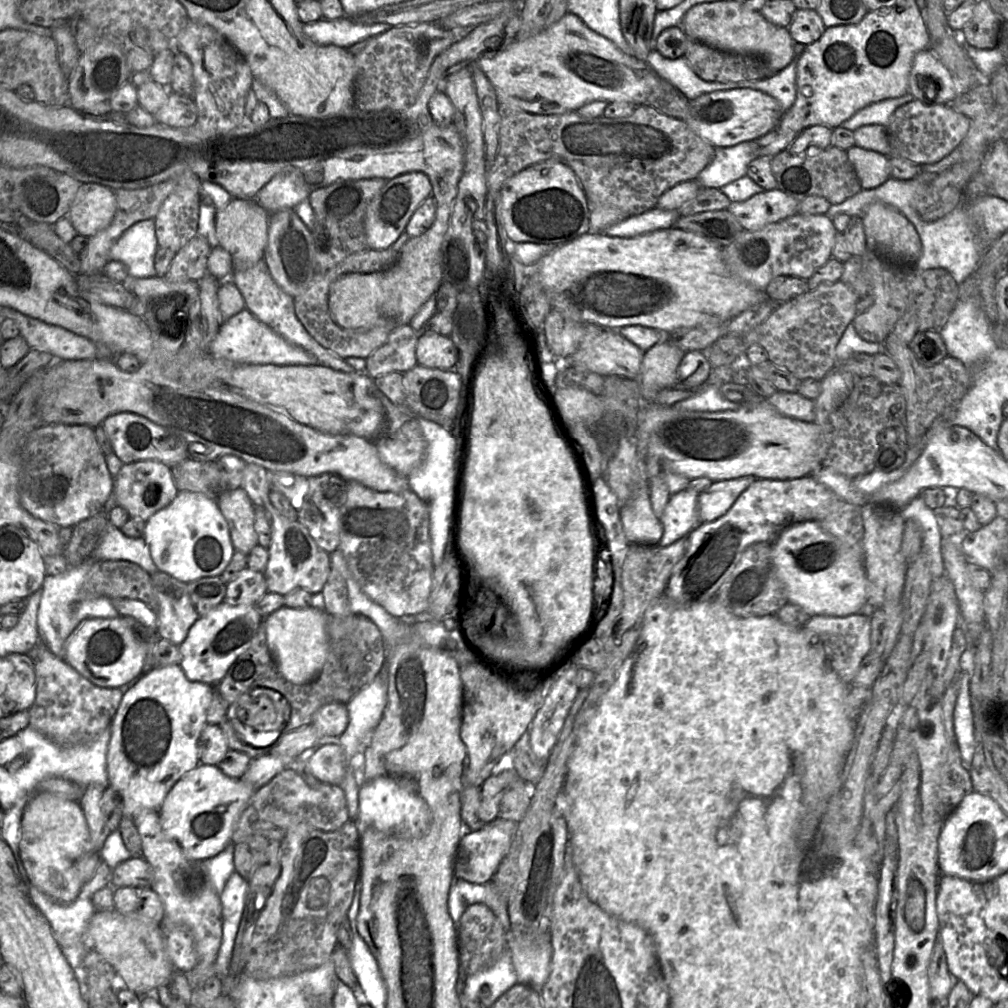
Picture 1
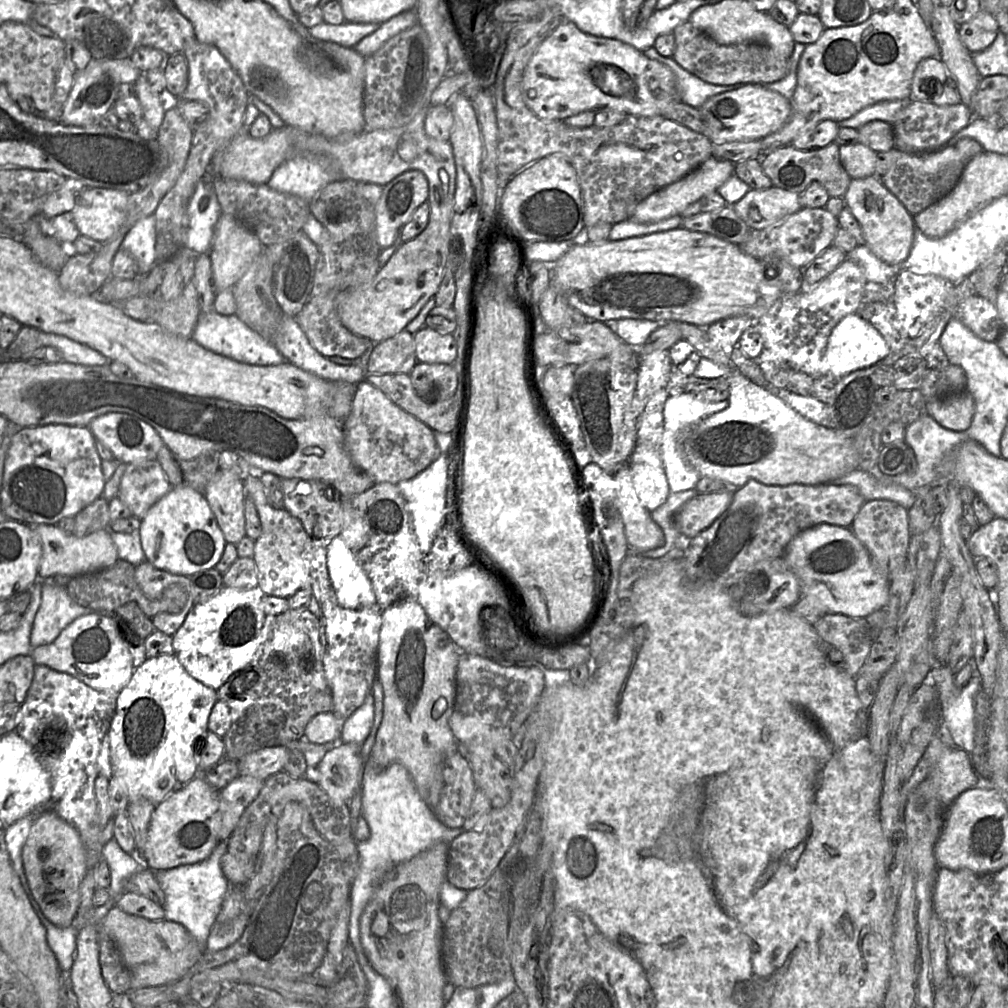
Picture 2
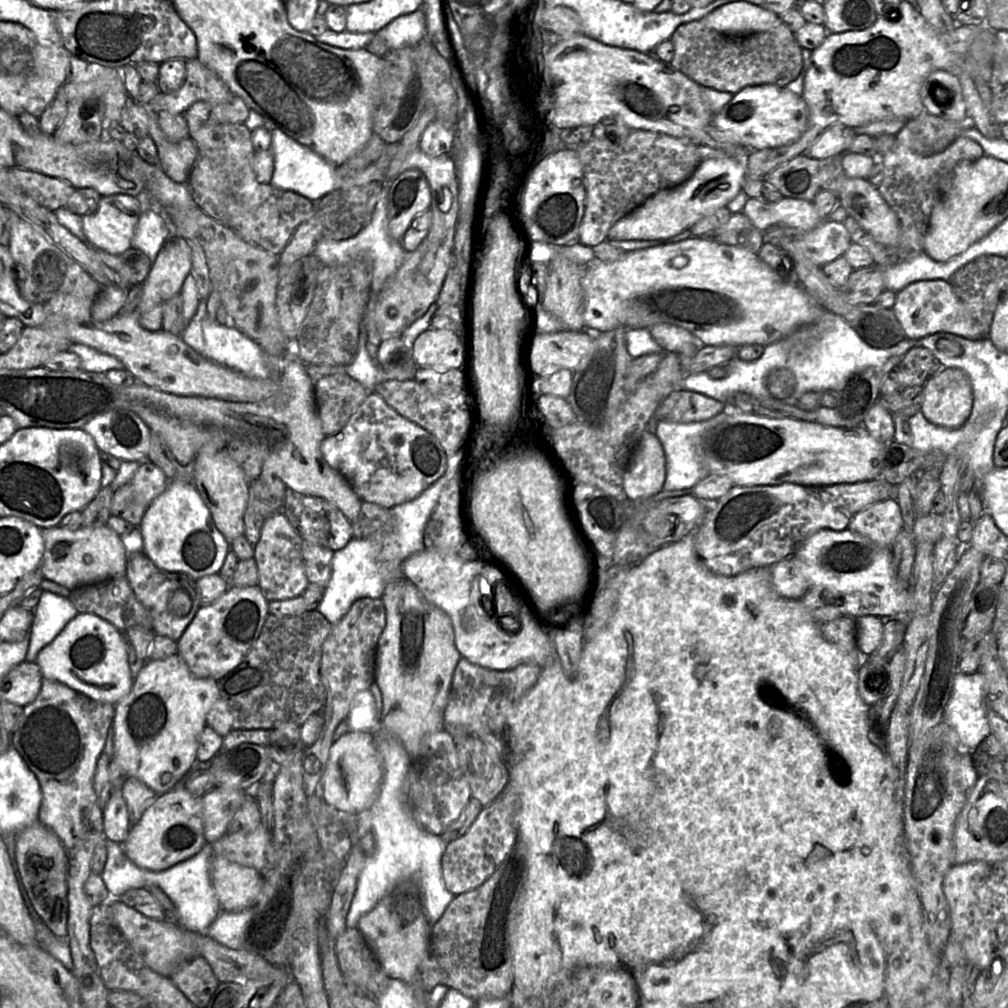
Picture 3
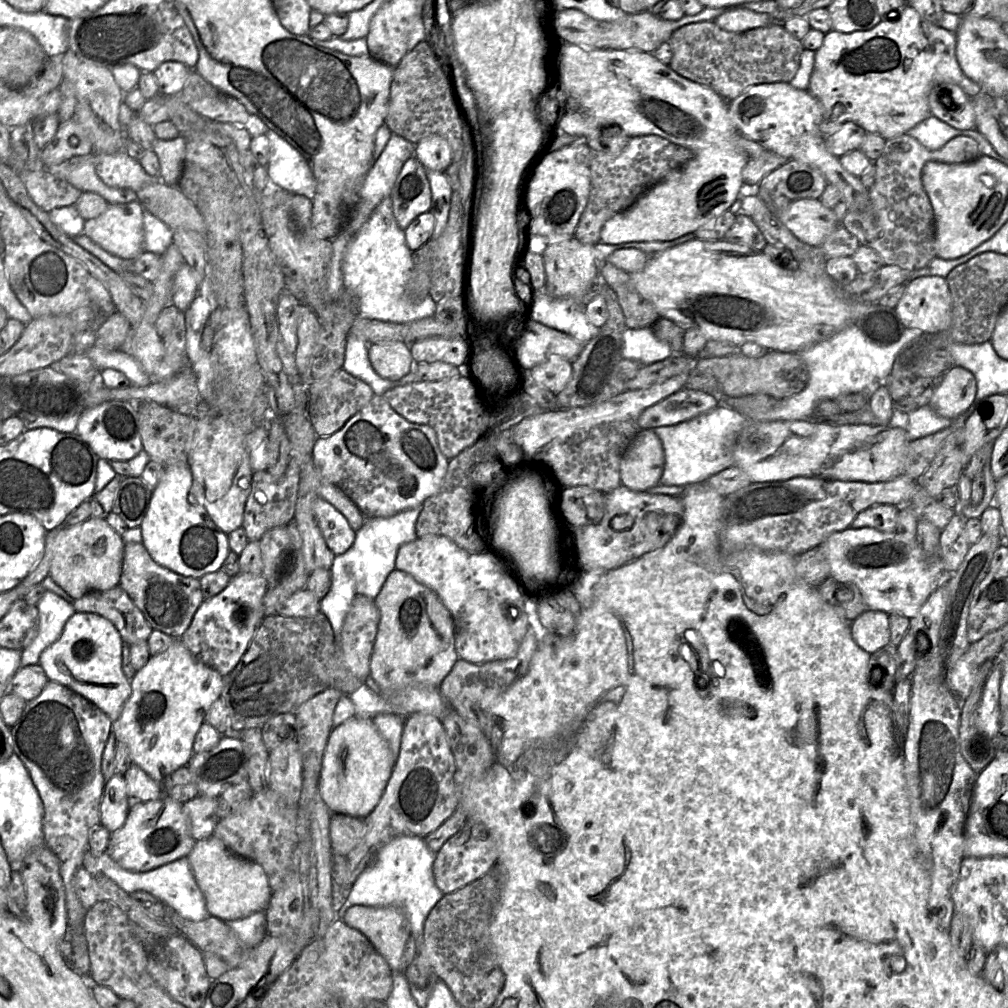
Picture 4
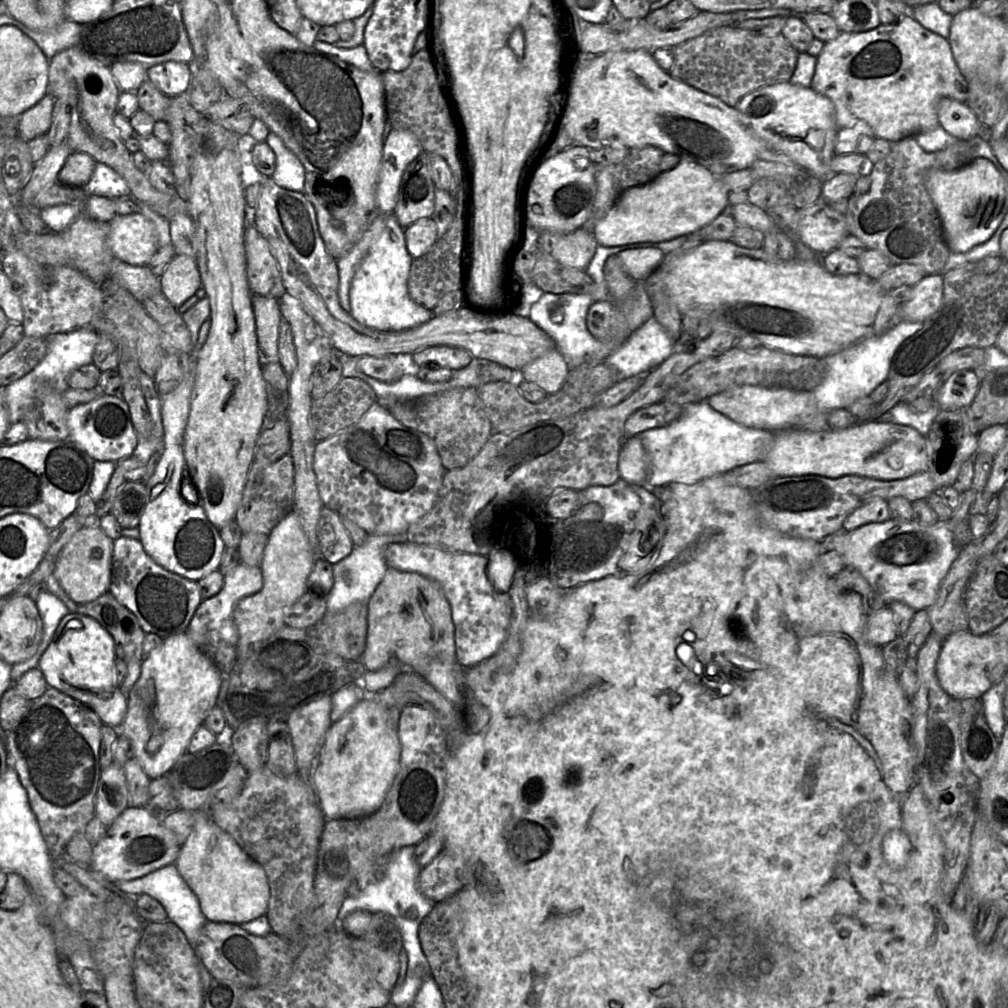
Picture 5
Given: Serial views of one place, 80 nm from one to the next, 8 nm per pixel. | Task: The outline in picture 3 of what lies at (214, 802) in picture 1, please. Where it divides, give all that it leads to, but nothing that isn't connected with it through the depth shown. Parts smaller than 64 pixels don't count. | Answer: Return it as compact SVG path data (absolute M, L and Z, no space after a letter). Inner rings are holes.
M183 784L158 794L143 812L139 821L131 825L122 848L137 866L149 870L167 869L199 853L206 843L203 832L203 804L201 797L192 795Z

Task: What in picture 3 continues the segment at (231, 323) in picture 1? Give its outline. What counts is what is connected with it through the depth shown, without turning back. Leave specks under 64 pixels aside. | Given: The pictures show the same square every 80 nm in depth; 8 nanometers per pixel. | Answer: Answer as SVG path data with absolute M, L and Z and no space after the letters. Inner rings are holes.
M201 298L197 311L181 334L184 342L204 357L238 371L246 376L267 379L276 372L281 375L281 357L268 357L261 347L236 326L220 324L213 320L207 309L207 299Z

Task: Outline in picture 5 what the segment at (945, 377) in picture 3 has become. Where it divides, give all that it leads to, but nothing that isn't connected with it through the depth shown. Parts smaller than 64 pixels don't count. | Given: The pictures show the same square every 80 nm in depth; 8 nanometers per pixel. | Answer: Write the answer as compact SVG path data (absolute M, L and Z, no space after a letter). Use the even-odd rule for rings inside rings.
M978 370L952 373L931 398L941 409L966 409L973 402L982 382Z

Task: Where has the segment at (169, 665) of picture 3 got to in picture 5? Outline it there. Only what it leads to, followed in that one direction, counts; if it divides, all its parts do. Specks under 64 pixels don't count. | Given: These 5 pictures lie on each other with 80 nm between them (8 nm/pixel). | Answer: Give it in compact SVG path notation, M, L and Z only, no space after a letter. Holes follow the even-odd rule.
M185 632L163 638L158 647L144 655L140 676L128 694L125 719L116 729L131 741L133 755L151 779L168 774L178 757L187 751L192 735L217 704L221 682L218 668Z

